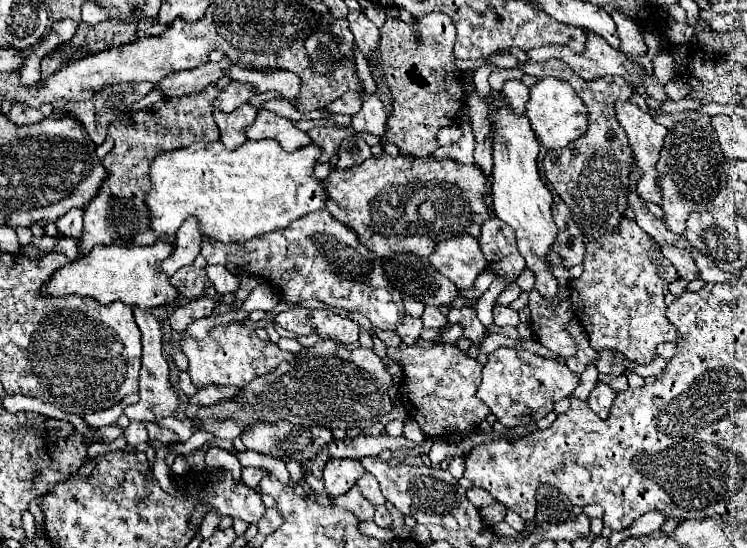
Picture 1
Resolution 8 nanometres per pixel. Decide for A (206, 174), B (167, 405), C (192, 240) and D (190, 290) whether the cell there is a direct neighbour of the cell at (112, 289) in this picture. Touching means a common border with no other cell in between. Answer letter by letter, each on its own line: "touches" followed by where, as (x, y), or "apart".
A: touches (166, 239)
B: touches (140, 307)
C: touches (163, 260)
D: touches (174, 286)

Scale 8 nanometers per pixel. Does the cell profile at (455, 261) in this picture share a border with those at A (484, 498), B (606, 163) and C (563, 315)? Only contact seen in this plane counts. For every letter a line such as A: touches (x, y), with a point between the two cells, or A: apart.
A: apart
B: apart
C: apart

